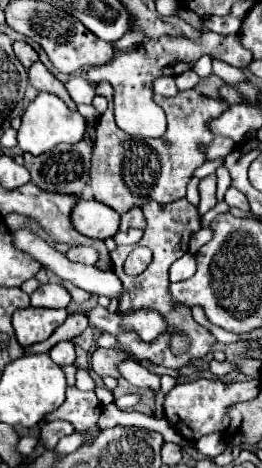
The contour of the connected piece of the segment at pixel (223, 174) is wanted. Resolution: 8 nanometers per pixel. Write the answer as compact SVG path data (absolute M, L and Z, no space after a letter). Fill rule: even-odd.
M220 165L216 169L216 175L218 175L218 201L224 199L224 191L230 187L230 173L224 165Z

